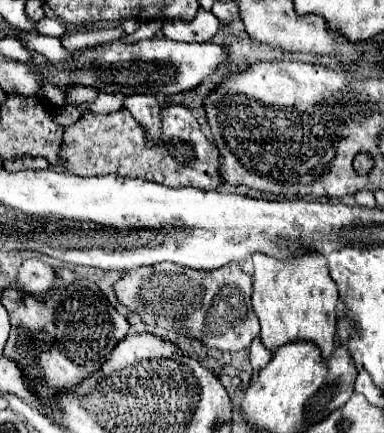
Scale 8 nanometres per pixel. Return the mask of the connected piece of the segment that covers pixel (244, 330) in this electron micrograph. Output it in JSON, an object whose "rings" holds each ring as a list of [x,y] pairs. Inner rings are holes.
{"rings":[[[163,262],[155,266],[143,266],[135,272],[129,272],[123,280],[115,282],[115,294],[121,300],[121,304],[137,312],[143,318],[143,322],[173,332],[183,330],[189,338],[201,340],[211,348],[229,352],[249,348],[251,342],[259,336],[259,320],[251,308],[251,292],[253,292],[253,280],[237,264],[227,264],[225,268],[217,270],[193,270],[171,262]]]}

